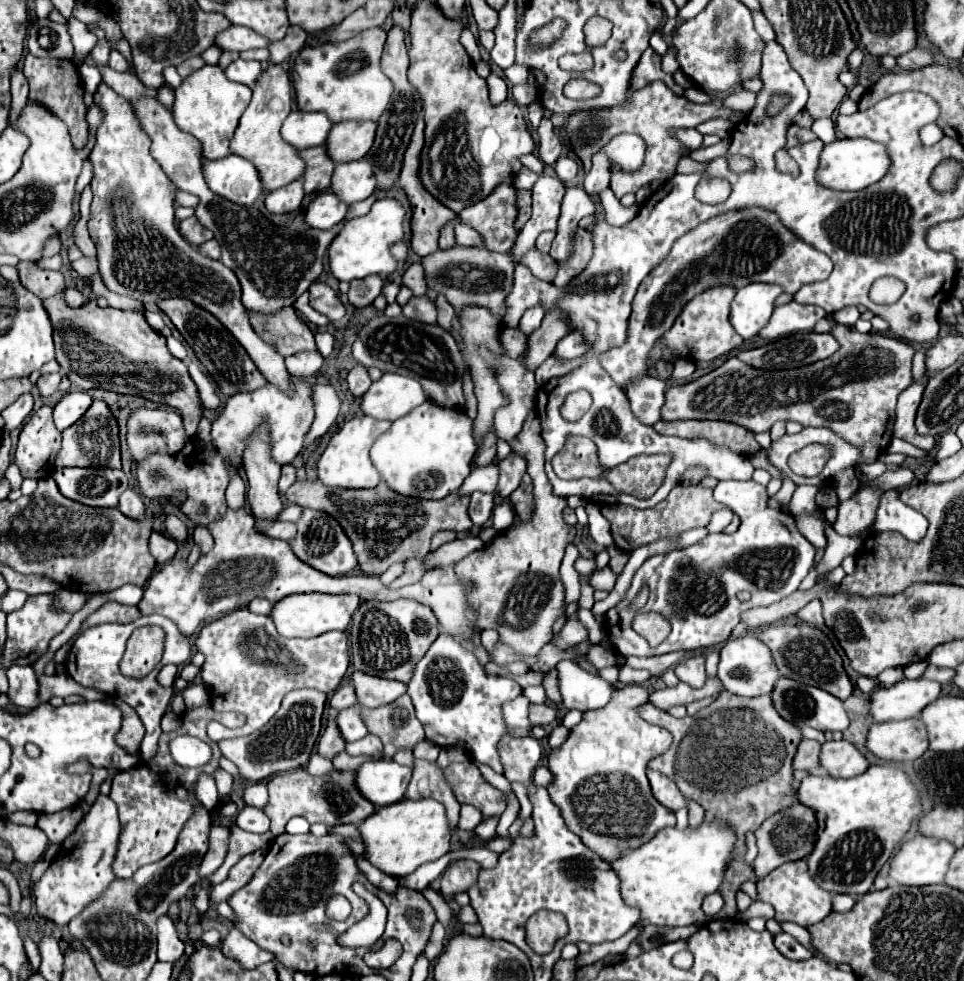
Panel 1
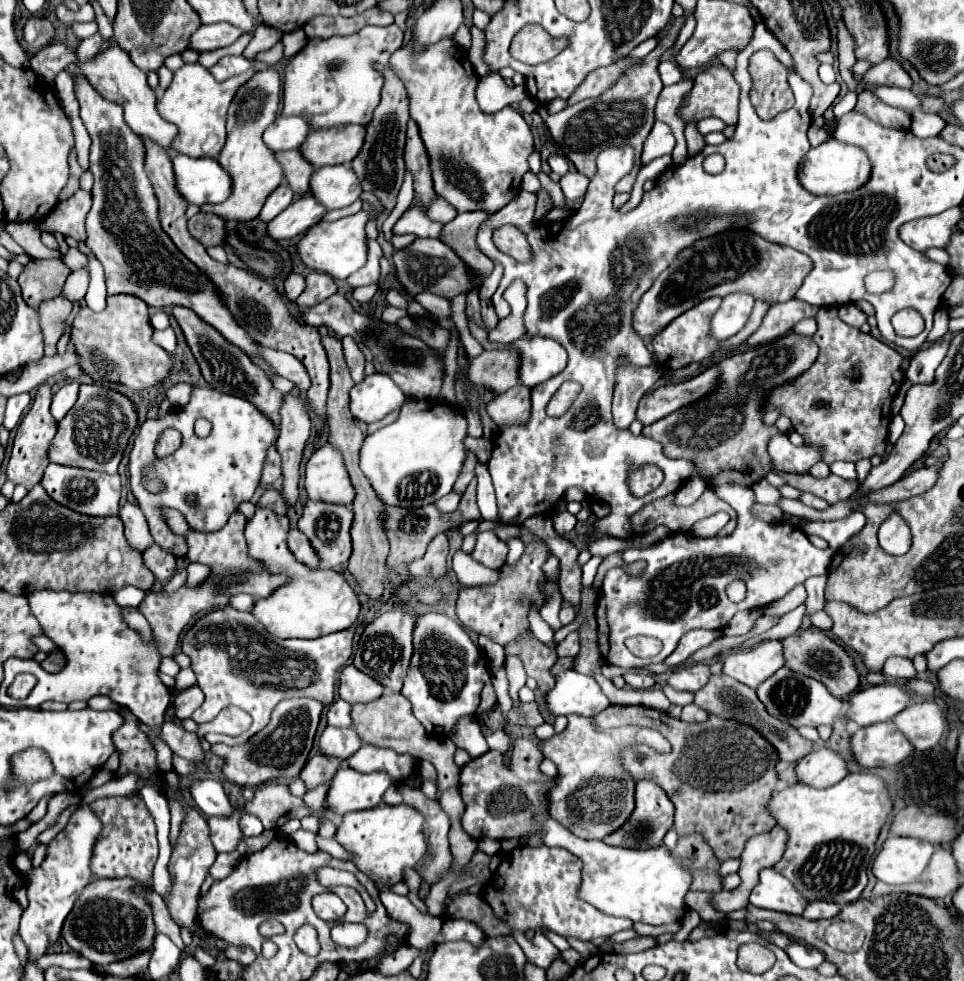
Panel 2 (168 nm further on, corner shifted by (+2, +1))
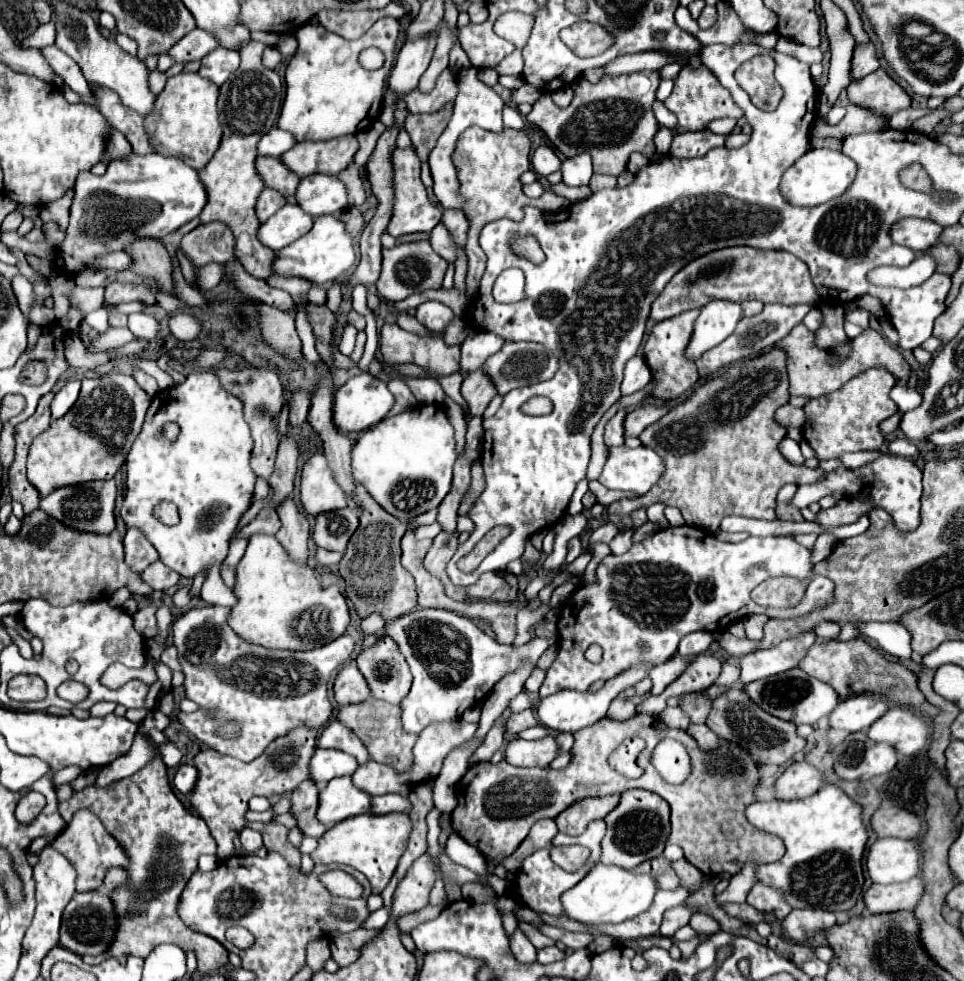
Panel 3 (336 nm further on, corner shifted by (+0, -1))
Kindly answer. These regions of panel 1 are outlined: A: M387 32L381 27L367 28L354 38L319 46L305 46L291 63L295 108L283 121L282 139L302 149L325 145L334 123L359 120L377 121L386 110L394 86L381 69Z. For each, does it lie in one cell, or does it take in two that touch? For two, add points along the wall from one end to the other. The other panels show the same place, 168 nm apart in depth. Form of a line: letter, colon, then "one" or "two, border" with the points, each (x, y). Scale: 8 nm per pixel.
A: two, border (295, 107), (303, 111), (321, 111), (333, 123)

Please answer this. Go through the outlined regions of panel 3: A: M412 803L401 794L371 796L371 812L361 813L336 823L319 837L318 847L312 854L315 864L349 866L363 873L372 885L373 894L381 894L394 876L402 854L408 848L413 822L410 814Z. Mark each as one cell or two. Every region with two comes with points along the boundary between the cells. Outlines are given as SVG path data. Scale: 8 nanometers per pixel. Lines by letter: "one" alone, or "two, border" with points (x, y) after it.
A: two, border (371, 812), (384, 814), (397, 811), (409, 814)

